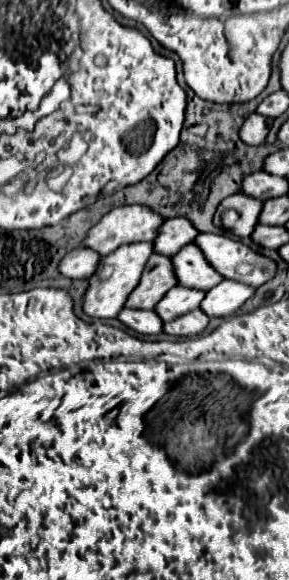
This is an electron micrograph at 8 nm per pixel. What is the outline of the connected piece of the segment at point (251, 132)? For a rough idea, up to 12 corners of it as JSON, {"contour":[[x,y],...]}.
{"contour":[[250,114],[240,130],[246,144],[266,140],[270,118]]}

